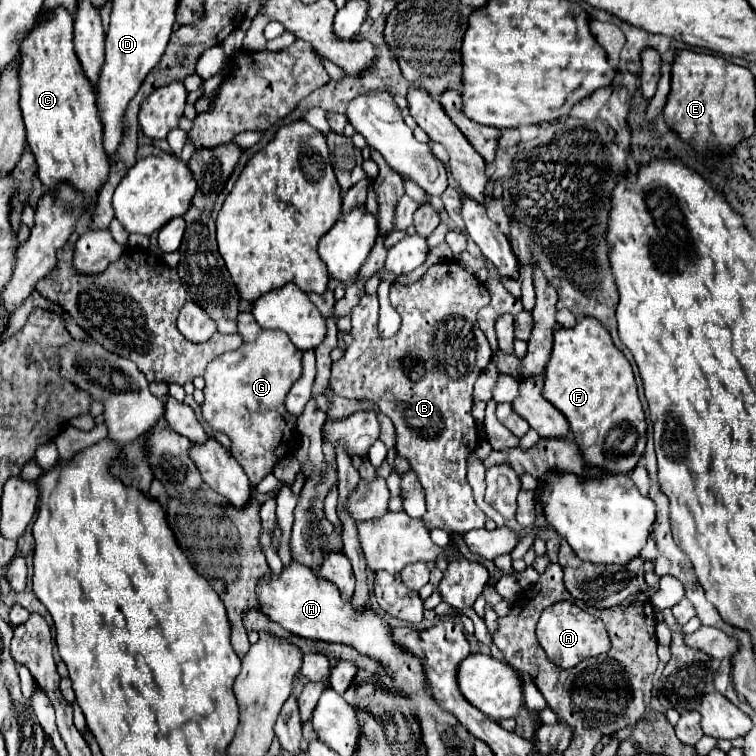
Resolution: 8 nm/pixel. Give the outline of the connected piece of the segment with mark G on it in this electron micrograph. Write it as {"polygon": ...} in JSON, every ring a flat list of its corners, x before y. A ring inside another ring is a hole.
{"polygon":[[241,312,239,316,237,316,237,334,243,338,243,344,241,344,241,348,237,348,237,350,233,350,233,352,227,352,227,354,223,354,221,358,216,358,206,368,204,374,204,380,207,382,207,386,205,386,205,402,203,402,203,406,201,406,201,410,203,410,203,418,205,418,205,422,211,426,211,428,215,428,215,430,219,430,219,432,223,432,223,434,227,434,229,436,229,440,231,440,231,454,235,456,235,460,241,464,241,468,245,470,245,474,247,474,247,478,249,478,249,482,251,482,251,486,257,486,267,474,271,474,273,472,273,468,275,468,275,464,285,456,285,454,289,454,289,452,293,452,295,448,297,448,297,444,299,444,299,432,297,432,297,416,293,416,293,414,289,414,287,412,287,408,285,408,285,396,289,394,289,390,291,390,291,386,293,386,293,382,301,376,301,352,297,352,297,348,293,348,293,344,291,344,291,340,289,340,289,336,285,336,285,332,277,332,277,330,265,330,265,328,259,328,259,324,255,322,255,318,253,318,253,314,251,312]]}

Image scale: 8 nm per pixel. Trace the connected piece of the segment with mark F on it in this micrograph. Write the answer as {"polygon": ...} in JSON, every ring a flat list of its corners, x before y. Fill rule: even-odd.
{"polygon":[[581,318,573,328,555,332,553,352,545,366,543,396,567,418,589,468,599,468,603,474,627,474,637,466,645,452,647,422,631,364,615,348,601,322],[591,430,595,434,593,442,587,440]]}

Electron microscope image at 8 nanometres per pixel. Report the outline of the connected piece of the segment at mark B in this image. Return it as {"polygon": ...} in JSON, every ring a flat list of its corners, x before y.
{"polygon":[[443,262,431,266,423,278,413,284,391,284,391,304,401,316,401,328,393,338,381,338,377,332,377,296,363,294,359,304,351,310,353,344,345,356,331,366,331,388,335,394,351,400,369,398,377,402,381,412,391,418,395,426,397,454,409,460,417,472,427,500,427,512,421,518,425,528,441,528,445,532,465,534,475,528,485,528,485,514,475,504,471,486,465,476,465,464,471,454,467,444,477,444,477,426,471,416,473,384,491,360,491,348,485,334,477,326,477,312,489,304,487,288,457,262]]}

